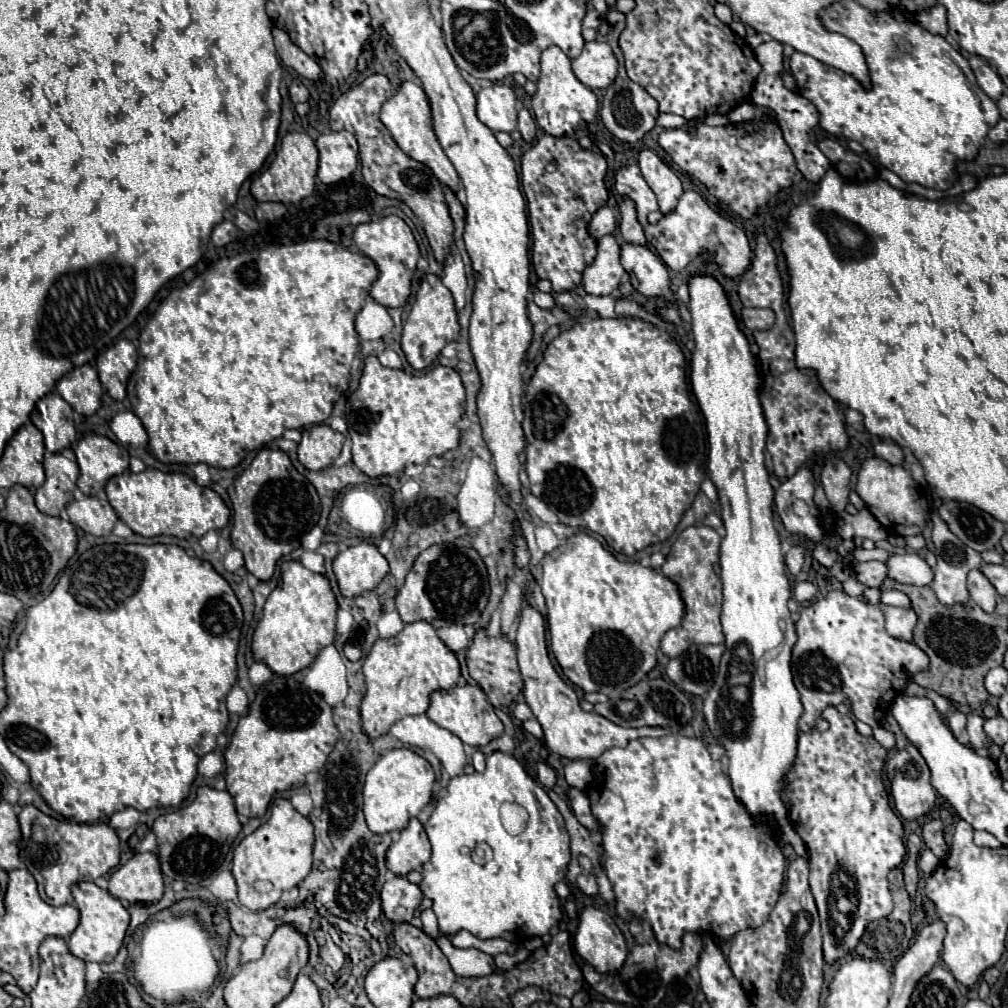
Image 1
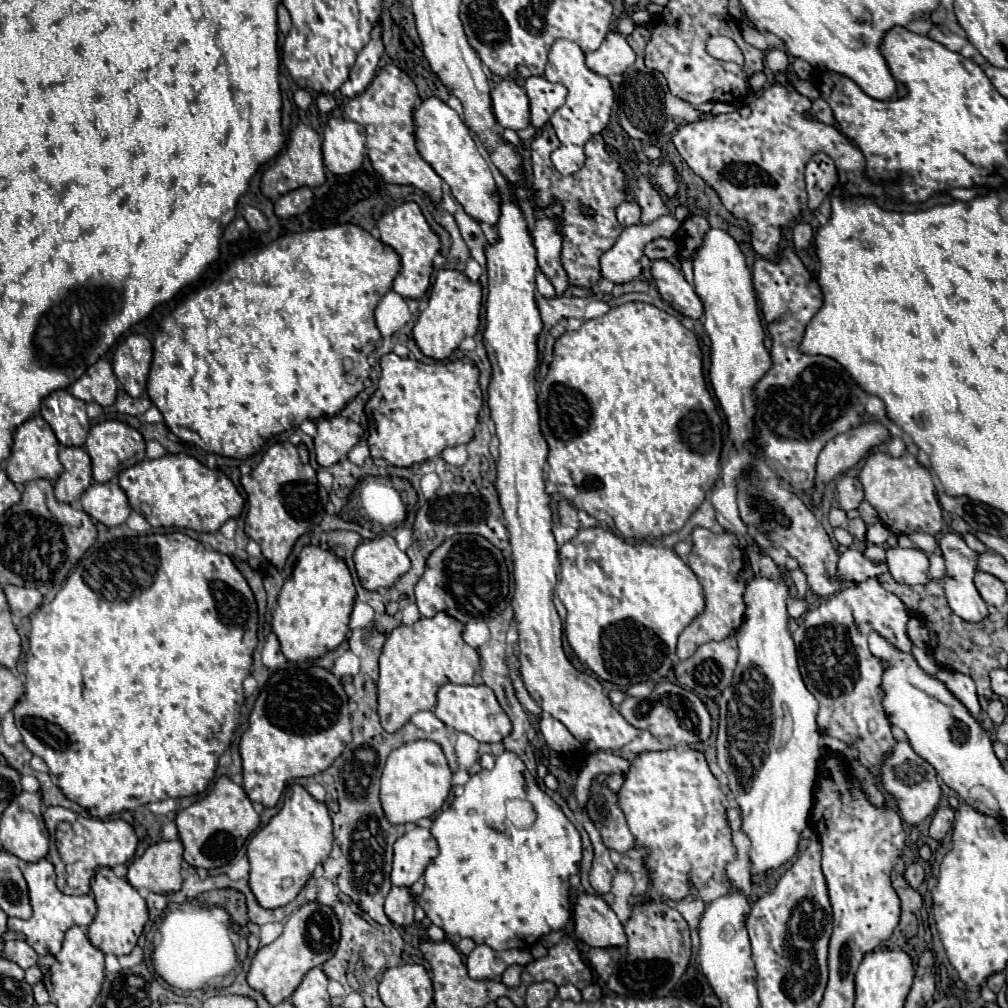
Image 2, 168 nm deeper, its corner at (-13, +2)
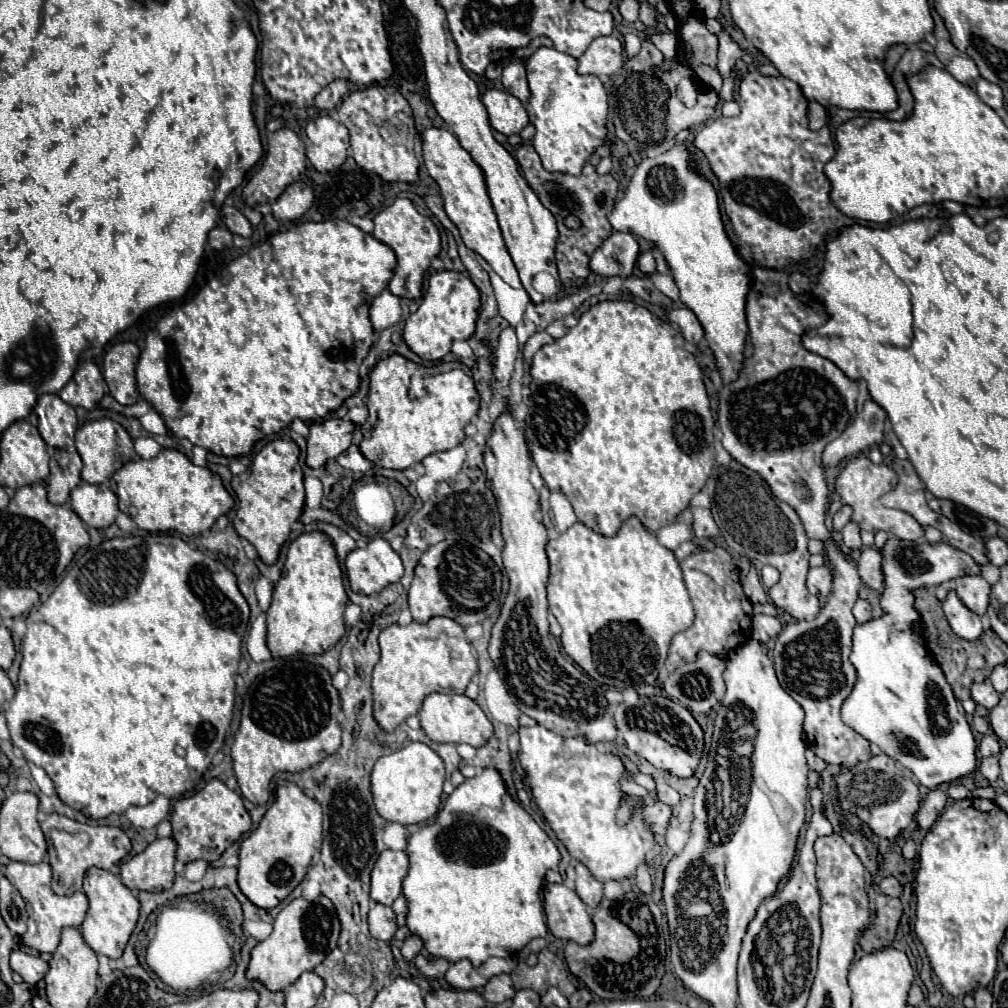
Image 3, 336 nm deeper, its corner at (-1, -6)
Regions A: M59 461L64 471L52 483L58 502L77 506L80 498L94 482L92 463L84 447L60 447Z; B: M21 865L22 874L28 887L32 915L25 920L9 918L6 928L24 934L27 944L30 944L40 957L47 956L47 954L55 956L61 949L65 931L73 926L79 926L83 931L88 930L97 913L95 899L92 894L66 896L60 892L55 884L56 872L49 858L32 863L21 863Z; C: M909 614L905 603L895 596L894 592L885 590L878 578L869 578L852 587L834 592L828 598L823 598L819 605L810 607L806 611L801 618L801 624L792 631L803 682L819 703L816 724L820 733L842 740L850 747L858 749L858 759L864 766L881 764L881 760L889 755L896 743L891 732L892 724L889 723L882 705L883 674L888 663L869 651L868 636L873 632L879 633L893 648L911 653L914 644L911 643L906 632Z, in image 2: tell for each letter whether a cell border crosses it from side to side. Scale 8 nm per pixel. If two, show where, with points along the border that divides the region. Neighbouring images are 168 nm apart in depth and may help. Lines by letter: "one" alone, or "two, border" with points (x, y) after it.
A: one
B: one
C: one

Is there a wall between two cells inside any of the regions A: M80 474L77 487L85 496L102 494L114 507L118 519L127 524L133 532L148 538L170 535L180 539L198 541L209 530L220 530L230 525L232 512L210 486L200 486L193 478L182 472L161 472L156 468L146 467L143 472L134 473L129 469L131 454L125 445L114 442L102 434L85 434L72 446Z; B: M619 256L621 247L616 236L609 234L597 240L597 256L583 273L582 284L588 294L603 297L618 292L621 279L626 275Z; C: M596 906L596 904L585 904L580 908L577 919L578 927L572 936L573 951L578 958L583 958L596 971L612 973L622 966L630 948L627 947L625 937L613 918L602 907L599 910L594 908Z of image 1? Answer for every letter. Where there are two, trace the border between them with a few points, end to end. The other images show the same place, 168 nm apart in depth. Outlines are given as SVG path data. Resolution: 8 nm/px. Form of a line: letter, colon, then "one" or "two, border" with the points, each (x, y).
A: two, border (128, 469), (113, 475), (104, 484), (103, 491)
B: one
C: one

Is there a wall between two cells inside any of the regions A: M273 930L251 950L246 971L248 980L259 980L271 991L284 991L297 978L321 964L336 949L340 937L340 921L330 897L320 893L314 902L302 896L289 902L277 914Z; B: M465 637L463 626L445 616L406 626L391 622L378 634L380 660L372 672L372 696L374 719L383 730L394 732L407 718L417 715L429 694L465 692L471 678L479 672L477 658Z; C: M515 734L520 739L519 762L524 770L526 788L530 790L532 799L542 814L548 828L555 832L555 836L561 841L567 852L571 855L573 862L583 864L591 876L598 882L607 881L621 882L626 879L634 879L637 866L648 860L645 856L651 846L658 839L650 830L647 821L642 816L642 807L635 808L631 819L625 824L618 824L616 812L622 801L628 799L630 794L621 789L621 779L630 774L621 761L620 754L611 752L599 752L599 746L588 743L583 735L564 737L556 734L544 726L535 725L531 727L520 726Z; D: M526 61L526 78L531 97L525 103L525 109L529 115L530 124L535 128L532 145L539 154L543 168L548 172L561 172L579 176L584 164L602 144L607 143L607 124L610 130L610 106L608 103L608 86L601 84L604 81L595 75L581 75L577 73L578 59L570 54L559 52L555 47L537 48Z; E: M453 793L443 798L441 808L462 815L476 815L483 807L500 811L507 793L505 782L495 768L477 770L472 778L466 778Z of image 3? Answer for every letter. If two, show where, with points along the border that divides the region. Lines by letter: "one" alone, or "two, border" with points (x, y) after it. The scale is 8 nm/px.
A: one
B: one
C: one
D: one
E: one

